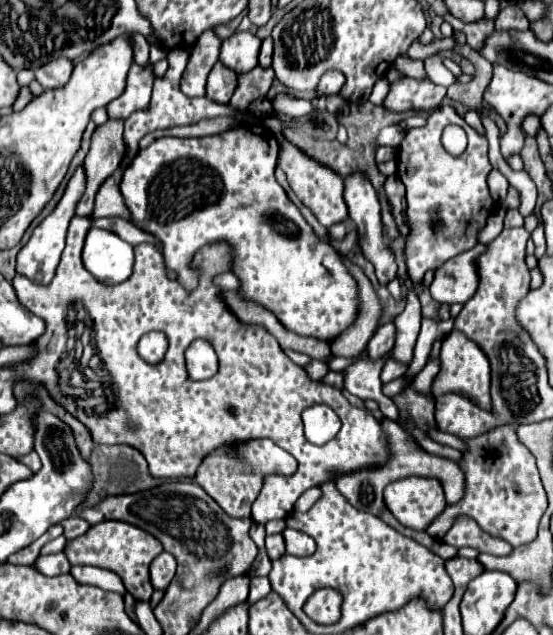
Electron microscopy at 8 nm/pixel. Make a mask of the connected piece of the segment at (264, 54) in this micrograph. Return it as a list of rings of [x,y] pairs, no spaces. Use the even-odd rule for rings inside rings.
[[[267,37],[261,45],[261,53],[259,53],[259,65],[261,67],[271,67],[271,55],[273,55],[273,39]]]

